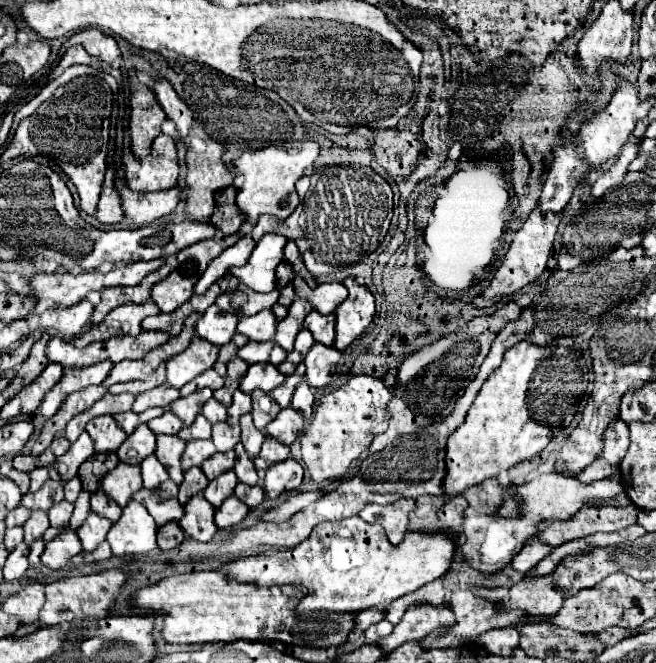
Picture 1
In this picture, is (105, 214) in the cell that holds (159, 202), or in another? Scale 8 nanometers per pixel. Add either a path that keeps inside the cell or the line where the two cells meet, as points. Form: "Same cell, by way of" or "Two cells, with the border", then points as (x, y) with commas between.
Two cells, with the border (115, 173), (114, 186), (116, 192), (120, 195), (120, 202), (121, 207), (123, 208), (125, 221)

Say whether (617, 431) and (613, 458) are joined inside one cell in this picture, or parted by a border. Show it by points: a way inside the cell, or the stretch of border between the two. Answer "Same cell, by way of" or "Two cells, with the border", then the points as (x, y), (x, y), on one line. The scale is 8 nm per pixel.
Same cell, by way of (621, 443)

